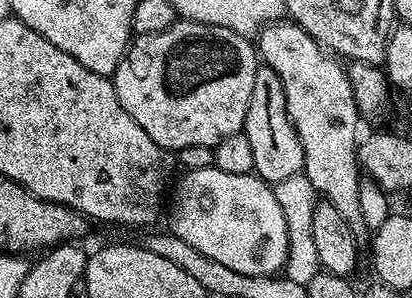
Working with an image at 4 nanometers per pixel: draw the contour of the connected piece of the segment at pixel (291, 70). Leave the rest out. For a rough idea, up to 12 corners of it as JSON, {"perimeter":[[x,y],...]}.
{"perimeter":[[288,19],[255,38],[283,83],[303,172],[358,246],[357,109],[346,66]]}

